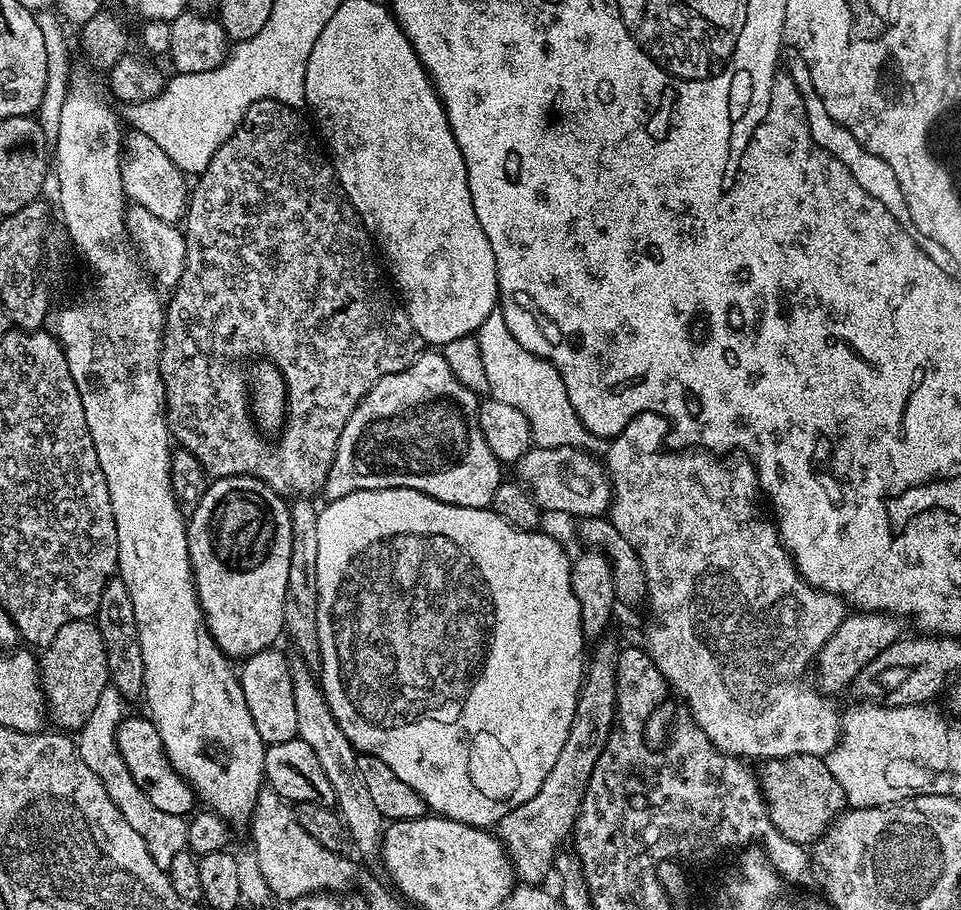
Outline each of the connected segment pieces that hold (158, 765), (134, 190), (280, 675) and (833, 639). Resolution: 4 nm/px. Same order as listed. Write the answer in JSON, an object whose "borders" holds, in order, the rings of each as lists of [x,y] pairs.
{"borders":[[[[125,715],[124,720],[118,726],[118,748],[122,754],[122,760],[126,762],[126,768],[130,770],[130,778],[138,782],[138,786],[158,806],[158,810],[166,810],[166,814],[178,814],[187,817],[197,807],[198,797],[192,791],[188,781],[174,770],[166,750],[162,746],[162,734],[154,726],[154,722],[147,715]]],[[[135,130],[127,133],[126,155],[120,165],[120,173],[125,197],[132,204],[146,206],[146,210],[162,218],[162,222],[179,225],[185,219],[190,195],[190,184],[187,184],[189,181],[185,173],[178,166],[174,166],[170,158],[166,158],[166,150],[162,150],[162,146],[154,142],[154,138],[146,138],[146,134]]],[[[276,651],[259,652],[256,656],[247,657],[243,661],[244,669],[241,667],[238,672],[242,694],[246,694],[246,706],[250,706],[250,718],[254,718],[254,727],[258,729],[258,734],[262,734],[262,742],[266,746],[297,739],[290,660]]],[[[853,611],[845,615],[842,626],[830,634],[830,638],[822,646],[814,661],[814,676],[816,672],[815,687],[825,694],[836,694],[847,689],[854,682],[854,678],[866,666],[866,662],[874,662],[886,646],[890,646],[898,639],[901,639],[901,621],[887,612],[862,612]]]]}

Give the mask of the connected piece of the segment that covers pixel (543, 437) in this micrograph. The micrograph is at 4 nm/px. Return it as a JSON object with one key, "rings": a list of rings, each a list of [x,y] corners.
{"rings":[[[503,311],[492,312],[490,318],[486,318],[486,322],[482,322],[482,326],[474,333],[474,337],[481,350],[491,399],[514,406],[526,416],[535,447],[585,450],[593,447],[594,437],[586,430],[582,418],[578,418],[574,406],[570,406],[560,372],[549,360],[530,354],[530,350],[526,350],[518,338],[510,334]]]}

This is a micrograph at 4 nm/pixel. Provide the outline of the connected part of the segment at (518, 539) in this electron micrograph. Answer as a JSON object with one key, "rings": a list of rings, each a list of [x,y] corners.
{"rings":[[[409,488],[362,490],[361,492],[351,492],[337,500],[328,500],[325,505],[325,508],[319,509],[320,517],[318,518],[318,642],[320,643],[318,674],[322,679],[322,689],[326,702],[330,706],[330,714],[334,714],[342,734],[346,734],[346,738],[352,743],[352,747],[356,749],[357,753],[373,756],[386,762],[386,766],[390,766],[390,770],[394,770],[394,774],[398,774],[398,778],[402,778],[402,782],[406,782],[406,786],[418,790],[425,805],[435,815],[445,816],[447,820],[457,820],[475,828],[491,829],[504,815],[510,814],[513,806],[526,802],[528,798],[538,794],[538,786],[542,786],[542,782],[546,782],[546,774],[550,774],[550,770],[554,770],[554,762],[558,762],[558,754],[562,754],[562,746],[566,746],[566,734],[570,734],[570,726],[574,722],[576,697],[580,694],[580,686],[584,682],[586,671],[586,648],[584,652],[586,637],[582,630],[582,614],[578,606],[578,598],[574,598],[574,590],[570,586],[572,560],[564,552],[562,544],[555,536],[548,536],[541,530],[535,532],[518,530],[514,526],[510,526],[510,522],[502,519],[497,512],[493,512],[491,507],[450,506],[446,502],[438,502],[418,490],[410,490]]]}

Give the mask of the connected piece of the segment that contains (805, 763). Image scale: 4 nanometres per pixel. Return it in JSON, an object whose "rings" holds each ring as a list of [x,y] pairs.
{"rings":[[[798,754],[763,761],[761,768],[764,769],[758,772],[760,791],[764,794],[770,818],[782,838],[790,838],[790,842],[795,844],[815,845],[824,831],[845,811],[844,791],[842,786],[838,786],[838,778],[830,774],[825,757]]]}

